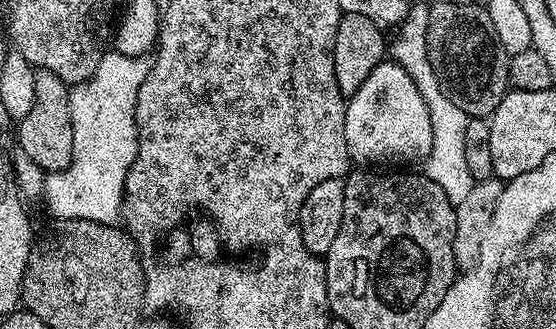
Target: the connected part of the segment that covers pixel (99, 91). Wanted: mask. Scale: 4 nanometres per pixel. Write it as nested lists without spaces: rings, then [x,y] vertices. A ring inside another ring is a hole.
[[[118,52],[104,53],[97,64],[95,74],[87,82],[70,87],[69,108],[73,124],[73,150],[71,162],[62,170],[46,175],[47,183],[43,186],[43,194],[47,197],[47,206],[55,218],[72,218],[73,220],[93,220],[106,226],[116,225],[123,212],[123,189],[125,176],[137,156],[139,137],[135,123],[135,105],[137,92],[145,80],[149,69],[146,57],[130,58]]]

